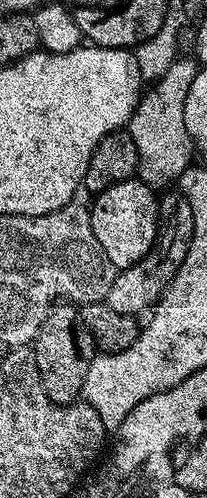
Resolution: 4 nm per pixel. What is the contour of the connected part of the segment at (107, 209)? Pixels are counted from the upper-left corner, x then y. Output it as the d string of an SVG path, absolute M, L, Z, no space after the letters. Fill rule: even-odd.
M139 179L114 183L114 187L106 187L106 191L95 194L91 200L88 214L94 239L98 239L98 247L102 247L106 259L110 259L116 270L138 263L138 259L152 250L160 210L158 193L153 186Z

